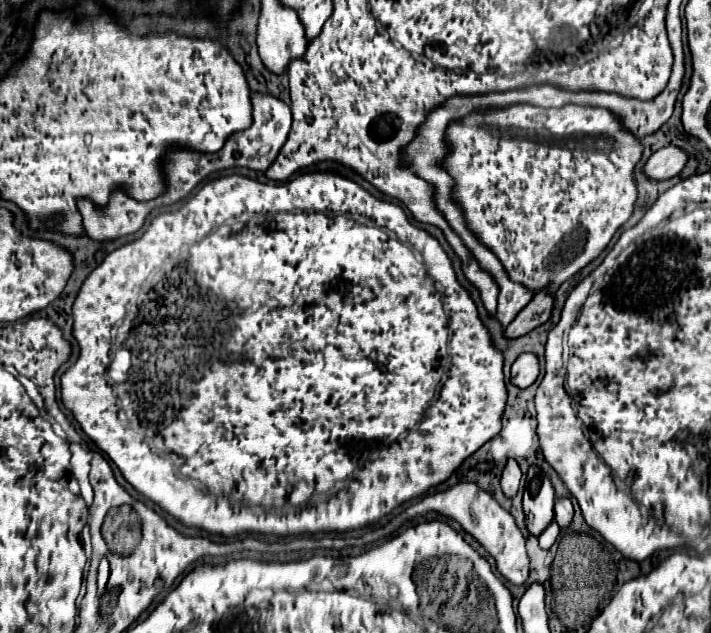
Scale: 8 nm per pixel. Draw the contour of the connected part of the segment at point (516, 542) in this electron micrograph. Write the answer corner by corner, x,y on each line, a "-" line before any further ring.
460,482
444,492
436,492
436,494
430,494
426,496
422,502
410,506
408,510
404,510
402,514
398,514
386,528
384,528
384,536
392,534
394,530
398,530
408,518
414,518
414,516
420,516
420,514
426,514
426,512
440,512
452,520
456,520
470,536
474,536
486,550
488,554
496,560
496,568
498,572
512,584
516,586
522,586
528,576
530,576
530,558
528,558
528,552
526,552
526,538
522,536
520,528
516,526
514,518
510,512
506,512
496,500
492,494
488,494
486,490
482,490
478,484
472,484
472,482

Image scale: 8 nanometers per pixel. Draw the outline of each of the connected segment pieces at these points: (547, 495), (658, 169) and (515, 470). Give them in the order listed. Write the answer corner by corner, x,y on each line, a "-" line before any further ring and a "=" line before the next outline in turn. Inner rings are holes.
532,464
526,474
526,490
524,490
524,514
526,528
530,534
540,536
540,532
554,520
554,486
550,478
542,472
540,464
=
666,146
658,152
654,152
646,164
644,164
644,176
650,180
668,180
672,176
676,176
684,164
686,164
688,156
676,148
676,146
=
508,460
504,472
502,472
502,480
500,480
500,486
502,486
502,492
508,496
508,498
514,498
516,492
518,492
518,486
520,486
520,466
516,460

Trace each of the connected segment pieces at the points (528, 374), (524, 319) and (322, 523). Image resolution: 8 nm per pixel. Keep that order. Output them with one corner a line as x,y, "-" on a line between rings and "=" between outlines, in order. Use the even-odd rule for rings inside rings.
524,352
512,364
512,382
520,388
528,388
538,378
538,372
540,372
538,356
532,352
=
540,290
534,294
534,298
520,310
520,314
514,318
514,322
506,328
508,338
518,338
522,334
528,334
532,328
542,326
550,320
554,308
554,292
=
314,170
314,172
304,172
304,174
298,174
298,176
294,176
294,178
292,178
292,180
290,180
290,184
288,184
288,182
284,182
284,184
272,184
272,182
260,182
260,180
254,180
254,178
248,178
248,176
242,176
242,174
226,174
226,176
220,176
220,178
214,178
214,180
210,180
210,182
206,182
206,184
204,184
204,186
202,186
202,188
200,188
200,190
198,190
198,192
196,192
196,194
194,194
194,196
192,196
192,198
190,198
190,200
188,200
188,202
186,202
186,204
182,204
182,206
180,206
180,208
178,208
178,210
172,210
172,212
162,212
162,214
158,214
158,216
156,216
156,218
154,218
154,220
152,220
152,222
150,222
150,226
148,226
148,228
146,228
146,232
144,232
144,234
142,234
142,236
140,236
140,238
138,238
138,240
134,240
134,242
128,242
128,244
124,244
124,246
120,246
120,248
116,248
116,250
114,250
114,252
110,252
110,254
108,254
108,256
106,256
106,258
104,258
104,260
102,260
102,264
98,264
98,266
96,266
96,268
94,268
94,270
92,270
92,272
90,272
90,276
88,276
88,278
86,278
86,280
84,280
84,284
82,284
82,288
80,288
80,292
78,292
78,296
76,296
76,300
74,300
74,306
72,306
72,318
74,318
74,324
72,324
72,336
74,336
74,338
76,338
76,342
78,342
78,346
80,346
80,354
78,354
78,360
76,360
76,362
74,362
74,364
72,364
72,366
70,366
70,368
68,368
68,370
66,370
66,372
64,372
64,374
62,374
62,378
60,378
60,382
62,382
62,384
60,384
60,388
62,388
62,404
64,404
64,406
66,406
66,408
68,408
68,410
70,410
70,412
72,412
72,416
74,416
74,418
76,418
76,422
78,422
78,424
80,424
80,428
82,428
82,430
84,430
84,434
86,434
86,436
88,436
88,438
90,438
90,440
92,440
92,442
94,442
94,444
96,444
96,446
98,446
98,448
100,448
100,450
102,450
102,452
106,452
106,454
108,454
108,456
110,456
110,460
112,460
112,462
114,462
114,464
116,464
116,466
118,466
118,468
120,468
120,472
122,472
122,476
124,476
124,478
126,478
126,482
128,482
128,484
132,484
132,486
134,486
134,488
136,488
136,490
138,490
138,492
140,492
140,494
142,494
142,496
146,496
146,498
148,498
148,500
152,500
152,502
154,502
154,504
158,504
158,506
160,506
160,508
162,508
162,510
164,510
164,512
168,512
168,514
172,514
172,516
174,516
174,518
176,518
176,520
180,520
180,522
182,522
182,524
184,524
184,526
188,526
188,528
202,528
202,530
206,530
206,532
214,532
214,534
222,534
222,536
236,536
236,534
242,534
242,532
252,532
252,530
254,530
254,532
258,532
258,534
266,534
266,532
268,532
268,534
274,534
274,536
296,536
296,534
302,534
302,532
310,532
310,534
314,534
314,532
342,532
342,530
356,530
356,528
364,528
364,526
368,526
368,524
372,524
372,522
378,522
378,520
380,520
380,518
382,518
382,516
386,516
386,514
390,514
390,512
392,512
392,510
394,510
394,508
398,508
398,506
400,506
400,504
402,504
402,502
406,502
406,500
412,500
412,498
416,498
416,496
422,496
422,494
424,494
424,492
428,492
428,490
430,490
430,488
434,488
434,486
438,486
438,484
442,484
442,482
444,482
444,480
446,480
446,478
450,478
450,476
452,476
452,472
456,472
456,468
458,468
458,466
460,466
460,464
462,464
462,462
464,462
464,460
466,460
466,458
468,458
468,456
470,456
470,454
474,454
474,452
476,452
476,450
478,450
478,448
480,448
480,446
484,446
484,444
486,444
486,442
488,442
488,440
492,440
492,438
494,438
494,436
496,436
496,434
498,434
498,432
500,432
500,428
502,428
502,416
504,416
504,410
506,410
506,400
508,400
508,390
506,390
506,382
504,382
504,370
502,370
502,368
504,368
504,352
502,352
502,350
498,350
498,348
496,348
496,346
494,346
494,342
492,342
492,334
490,334
490,330
488,330
488,328
486,328
486,324
484,324
484,322
482,322
482,320
480,320
480,314
478,314
478,306
476,306
476,304
474,304
474,300
472,300
472,296
470,296
470,292
468,292
468,290
466,290
466,288
464,288
464,286
462,286
462,284
460,284
460,282
458,282
458,278
456,278
456,272
454,272
454,264
452,264
452,260
450,260
450,258
448,258
448,254
446,254
446,252
444,252
444,248
442,248
442,246
440,246
440,242
438,242
438,240
436,240
436,238
434,238
434,236
432,236
432,234
428,234
428,232
426,232
426,230
422,230
422,228
418,228
418,226
416,226
416,224
412,224
412,222
410,222
410,218
408,218
408,214
406,214
406,210
404,210
404,208
402,208
402,206
400,206
400,204
396,204
396,202
390,202
390,200
382,200
382,198
376,198
376,196
372,196
372,194
370,194
370,192
368,192
368,190
366,190
366,188
362,188
362,186
360,186
360,184
358,184
358,182
354,182
354,180
352,180
352,178
348,178
348,176
344,176
344,174
338,174
338,172
334,172
334,170
-
242,212
280,212
280,214
250,214
250,216
246,216
246,218
248,218
248,220
246,220
246,222
238,222
238,220
230,220
230,222
228,222
228,224
226,224
226,226
222,226
222,224
224,224
224,222
226,222
226,220
228,220
228,218
232,218
232,216
240,216
240,214
242,214
-
358,216
368,216
368,218
374,218
374,224
366,224
366,222
362,222
362,220
360,220
360,218
358,218
-
404,244
408,244
408,246
414,246
414,248
418,248
418,250
422,250
422,254
424,254
424,266
426,266
426,270
428,270
428,274
424,274
424,266
420,266
420,262
416,262
416,258
414,258
414,254
412,254
412,250
408,250
408,246
404,246
-
428,276
430,276
430,278
432,278
432,280
433,280
433,281
434,281
434,283
435,283
435,286
436,286
436,287
438,287
438,291
439,291
439,292
441,292
441,293
442,293
442,295
443,295
443,306
442,306
442,302
440,302
440,294
436,294
436,290
432,290
432,282
428,282
-
444,310
446,310
446,312
448,312
448,316
450,316
450,330
452,330
452,340
450,340
450,350
448,350
448,348
446,348
446,346
448,346
448,316
446,316
446,314
444,314
-
117,326
118,326
118,332
116,332
116,338
114,338
114,342
112,342
112,338
110,338
110,330
112,330
112,328
113,328
113,327
117,327
-
448,352
450,352
450,358
452,358
452,366
450,366
450,376
448,376
448,380
446,380
446,382
444,382
444,376
446,376
446,372
448,372
-
164,432
168,432
168,434
170,434
170,432
172,432
172,438
168,438
168,440
166,440
166,436
164,436

